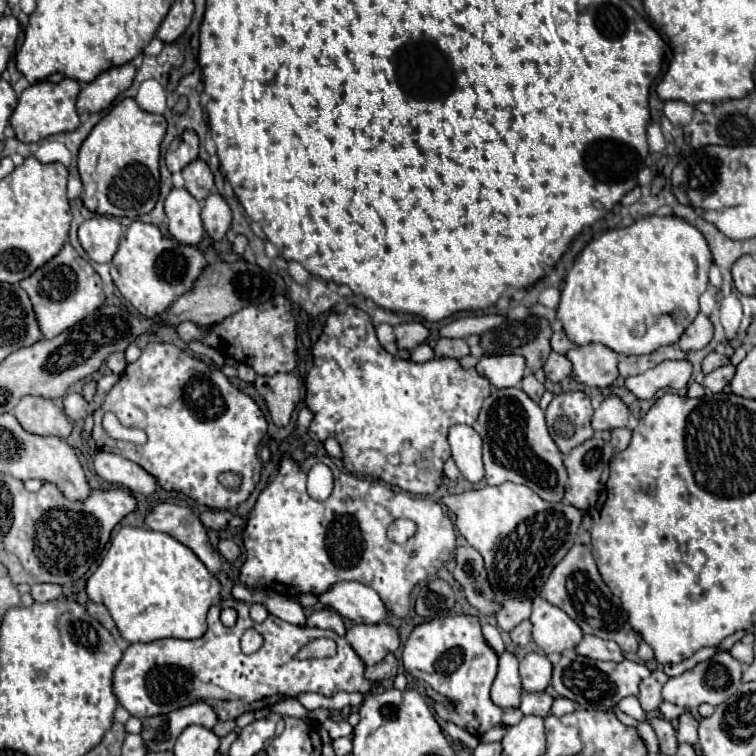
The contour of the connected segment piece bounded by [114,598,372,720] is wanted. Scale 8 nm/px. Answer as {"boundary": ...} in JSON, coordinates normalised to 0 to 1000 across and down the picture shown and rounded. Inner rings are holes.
{"boundary":[[[294,794],[275,810],[275,833],[262,847],[235,847],[217,844],[196,852],[172,852],[164,862],[159,878],[151,886],[151,918],[156,929],[180,950],[198,950],[206,944],[222,944],[228,939],[251,934],[262,926],[262,902],[288,907],[302,915],[296,926],[275,929],[291,952],[310,952],[312,947],[360,934],[357,926],[368,923],[394,923],[402,915],[418,915],[426,921],[442,921],[444,915],[476,915],[487,918],[492,902],[481,894],[484,878],[474,870],[468,857],[458,844],[439,833],[423,833],[407,828],[389,828],[365,815],[354,815],[347,825],[339,825],[339,836],[349,844],[349,852],[336,865],[323,865],[317,857],[317,844],[323,833],[336,831],[336,820],[328,812],[328,802],[317,794]],[[296,804],[310,804],[315,820],[307,831],[296,828],[291,810]],[[415,844],[439,844],[447,852],[447,862],[429,873],[394,873],[392,865]],[[344,929],[347,931],[336,931]]]}

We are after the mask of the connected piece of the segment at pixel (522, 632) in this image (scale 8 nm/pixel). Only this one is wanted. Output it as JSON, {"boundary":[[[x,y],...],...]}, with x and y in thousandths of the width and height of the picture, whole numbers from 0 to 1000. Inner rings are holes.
{"boundary":[[[693,820],[675,836],[675,844],[683,854],[696,854],[701,849],[701,836],[704,836],[704,825],[701,820]]]}

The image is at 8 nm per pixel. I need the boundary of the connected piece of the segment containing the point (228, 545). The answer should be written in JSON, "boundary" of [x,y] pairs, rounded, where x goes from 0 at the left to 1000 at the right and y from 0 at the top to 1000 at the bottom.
{"boundary":[[[291,714],[288,728],[291,728],[291,733],[294,733],[302,743],[310,743],[310,741],[317,735],[317,725],[315,725],[315,720],[307,717],[307,714]]]}

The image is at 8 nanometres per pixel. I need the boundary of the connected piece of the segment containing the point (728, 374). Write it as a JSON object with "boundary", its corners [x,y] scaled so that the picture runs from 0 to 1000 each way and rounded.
{"boundary":[[[971,481],[952,484],[950,489],[944,489],[944,492],[934,495],[934,500],[931,500],[929,511],[931,511],[931,513],[937,513],[937,516],[942,516],[942,519],[955,519],[955,513],[958,513],[960,508],[966,508],[966,503],[971,500],[971,489],[974,489],[974,484],[971,484]]]}

